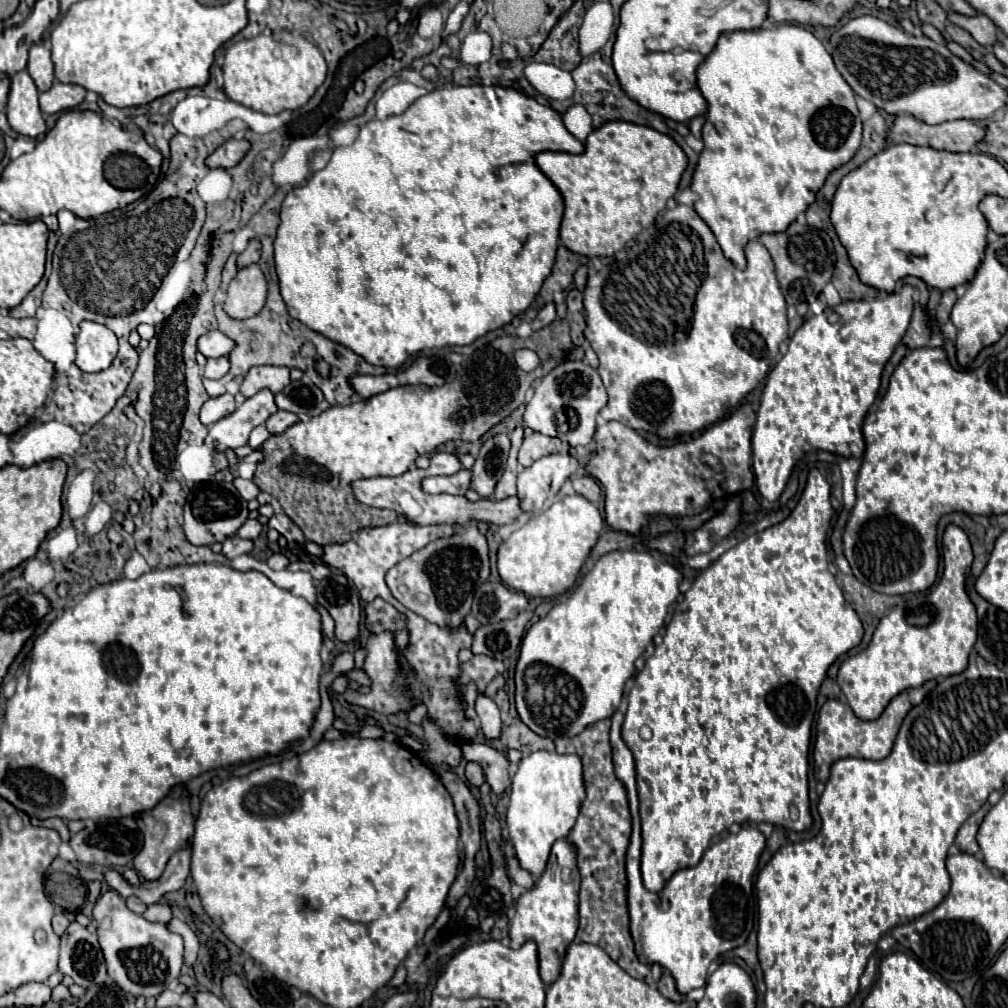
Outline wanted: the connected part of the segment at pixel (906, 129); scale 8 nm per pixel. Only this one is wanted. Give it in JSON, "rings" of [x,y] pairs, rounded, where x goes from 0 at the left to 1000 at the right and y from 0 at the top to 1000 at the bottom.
{"rings":[[[894,112],[882,130],[882,138],[888,142],[922,144],[928,148],[939,148],[947,152],[967,150],[969,142],[977,136],[977,128],[967,120],[939,120],[932,124],[920,124],[906,114]]]}

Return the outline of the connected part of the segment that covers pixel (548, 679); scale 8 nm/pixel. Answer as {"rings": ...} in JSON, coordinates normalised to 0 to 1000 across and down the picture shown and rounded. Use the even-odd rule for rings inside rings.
{"rings":[[[626,544],[620,546],[606,547],[606,549],[600,549],[596,551],[588,564],[578,572],[576,580],[568,584],[568,588],[564,590],[564,594],[561,596],[561,600],[549,600],[549,604],[539,612],[535,614],[533,618],[527,620],[527,624],[521,628],[519,632],[519,638],[517,638],[517,650],[515,650],[515,656],[513,656],[513,664],[511,664],[511,680],[513,680],[513,686],[511,686],[511,699],[513,699],[513,705],[515,705],[515,711],[517,715],[527,723],[531,725],[533,729],[537,731],[568,731],[572,727],[576,727],[582,719],[594,715],[594,713],[600,713],[600,711],[606,711],[614,697],[616,697],[616,691],[618,691],[618,682],[620,682],[620,676],[624,672],[628,672],[630,668],[630,654],[638,650],[638,646],[642,644],[642,640],[648,636],[648,632],[654,628],[660,612],[662,612],[662,606],[664,606],[664,600],[672,594],[674,590],[674,578],[676,578],[676,568],[664,561],[662,558],[652,557],[644,546],[638,544]]]}

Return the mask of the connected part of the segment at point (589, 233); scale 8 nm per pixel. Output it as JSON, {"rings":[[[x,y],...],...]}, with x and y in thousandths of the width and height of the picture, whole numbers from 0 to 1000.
{"rings":[[[598,122],[594,128],[588,128],[584,132],[580,150],[576,154],[539,150],[531,154],[531,162],[559,195],[559,243],[568,251],[582,255],[606,255],[610,249],[618,247],[622,239],[642,227],[650,219],[652,211],[662,205],[662,197],[672,189],[676,172],[682,166],[682,156],[666,136],[646,126],[636,126],[630,122]]]}

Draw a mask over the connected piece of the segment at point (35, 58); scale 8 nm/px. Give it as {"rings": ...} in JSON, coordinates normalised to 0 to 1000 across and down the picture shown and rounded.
{"rings":[[[37,43],[29,51],[29,63],[27,70],[33,76],[35,84],[39,90],[47,90],[53,84],[53,61],[51,61],[51,51],[43,43]]]}

